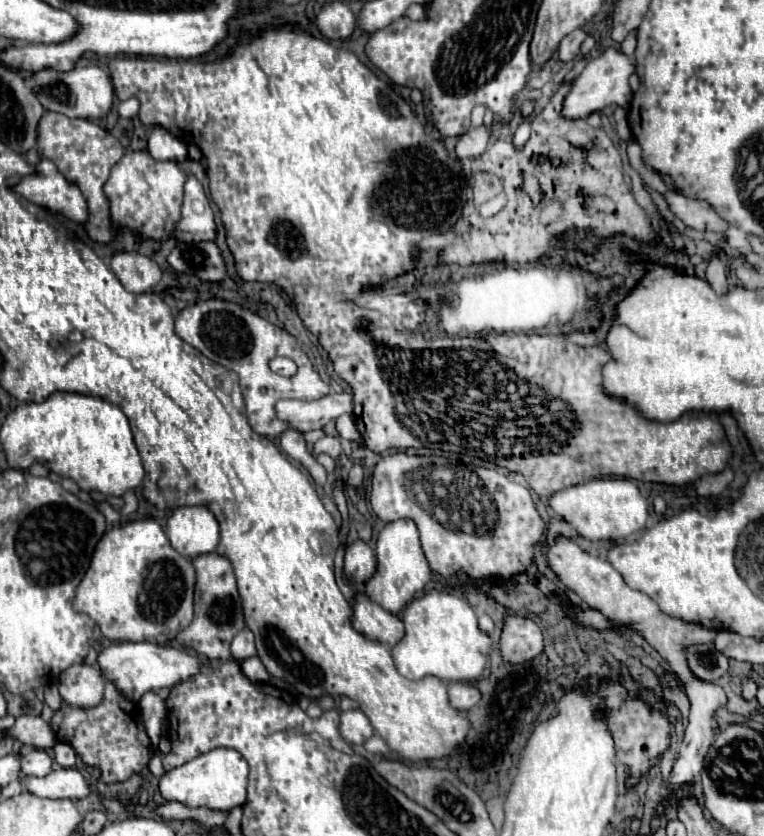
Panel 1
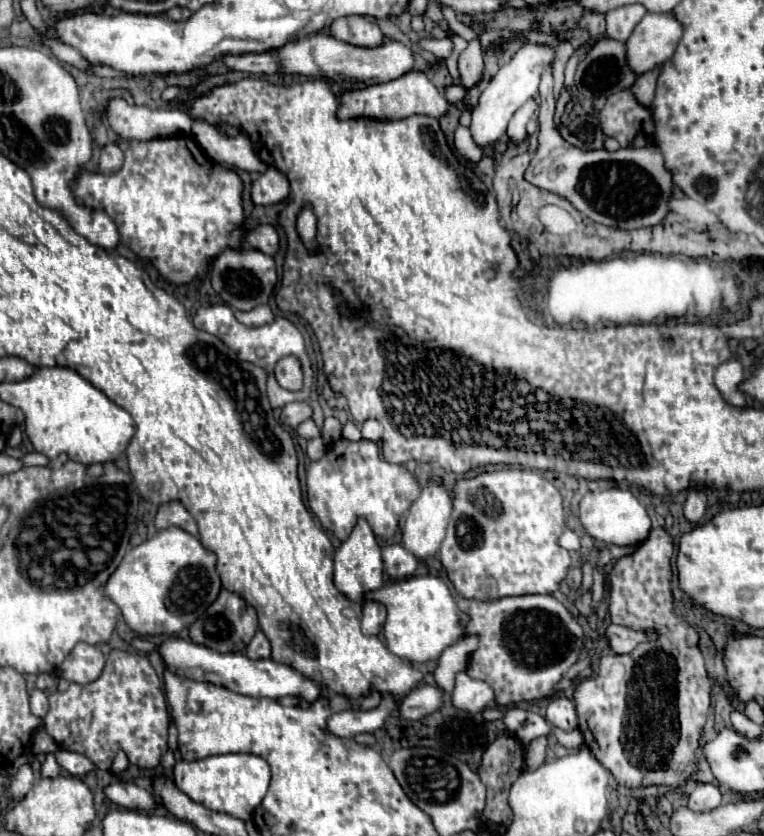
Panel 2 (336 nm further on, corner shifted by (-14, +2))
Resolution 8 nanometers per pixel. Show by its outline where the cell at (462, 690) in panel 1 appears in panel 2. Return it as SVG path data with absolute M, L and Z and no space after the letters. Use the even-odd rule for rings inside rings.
M420 685L402 699L398 711L400 711L400 717L416 721L416 719L428 717L430 713L434 713L442 707L444 707L442 691L432 685Z

